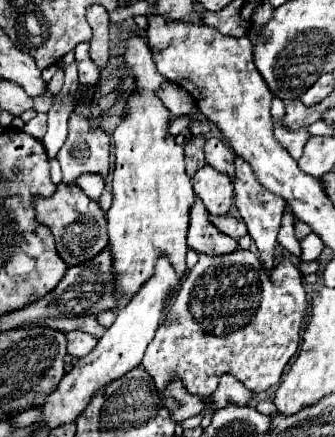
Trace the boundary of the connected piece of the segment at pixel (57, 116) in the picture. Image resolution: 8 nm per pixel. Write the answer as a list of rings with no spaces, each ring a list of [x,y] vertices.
[[[77,62],[69,64],[65,68],[65,84],[63,90],[55,96],[53,108],[49,112],[49,124],[47,124],[47,134],[43,138],[45,150],[49,158],[55,158],[57,152],[61,150],[61,146],[65,144],[67,138],[67,120],[73,112],[73,92],[79,88],[79,80],[77,80]]]

